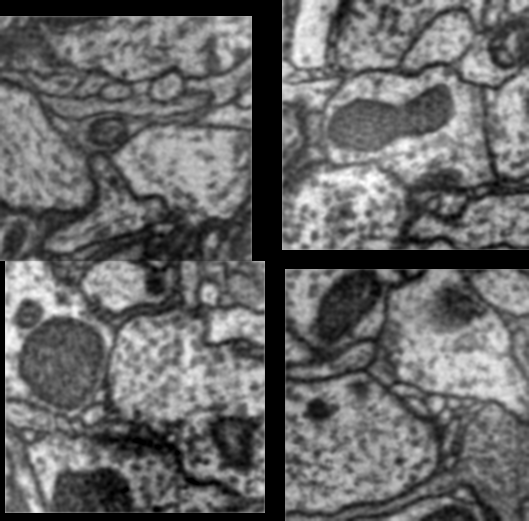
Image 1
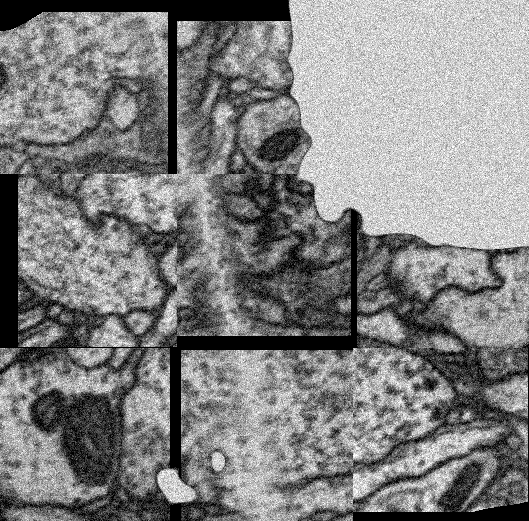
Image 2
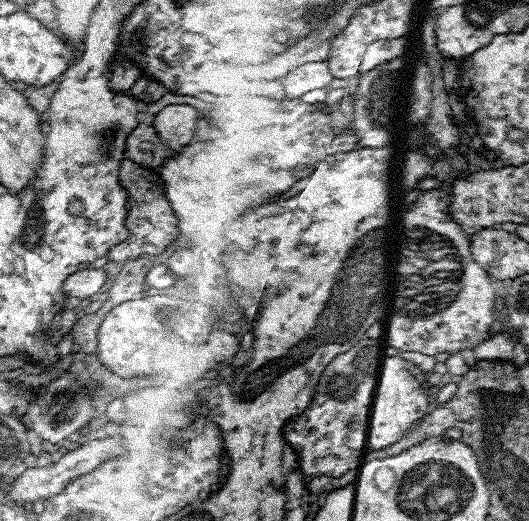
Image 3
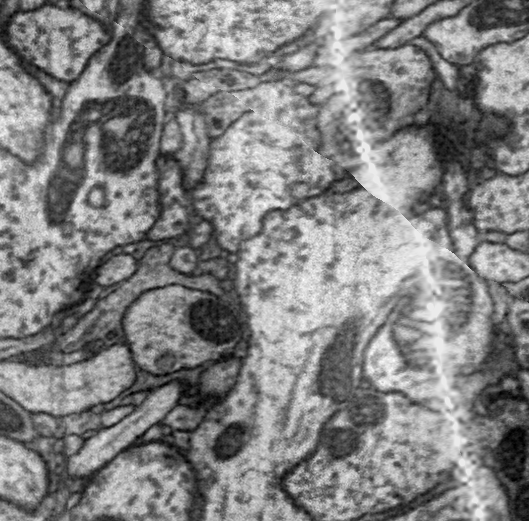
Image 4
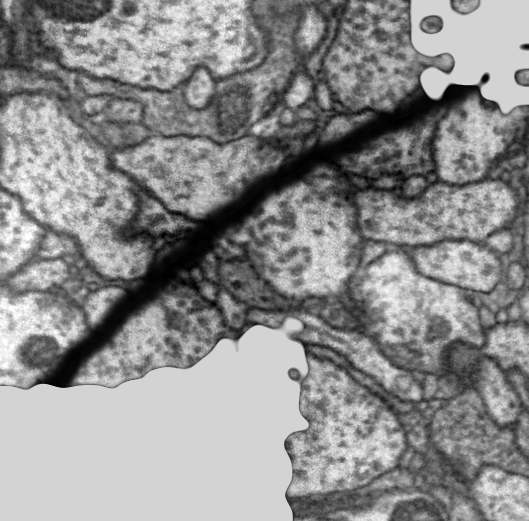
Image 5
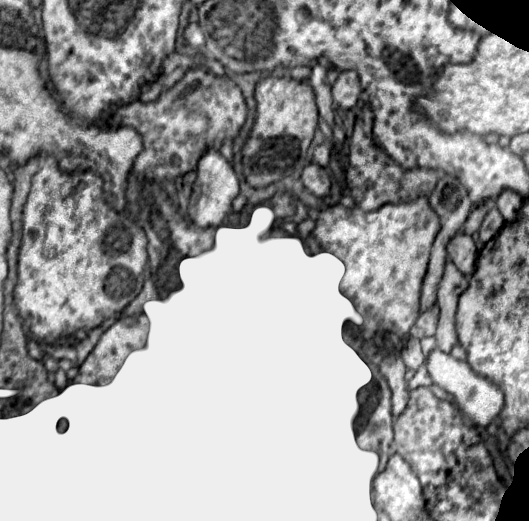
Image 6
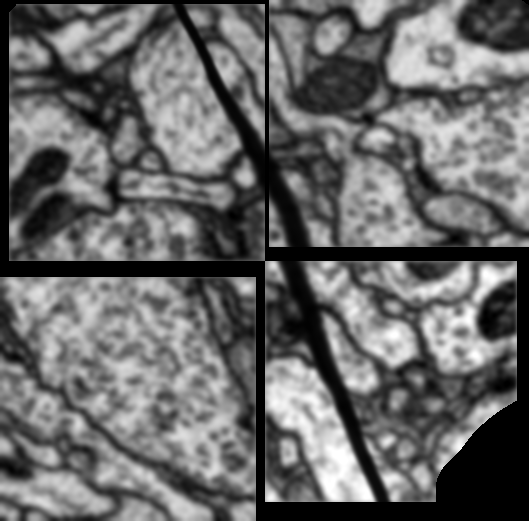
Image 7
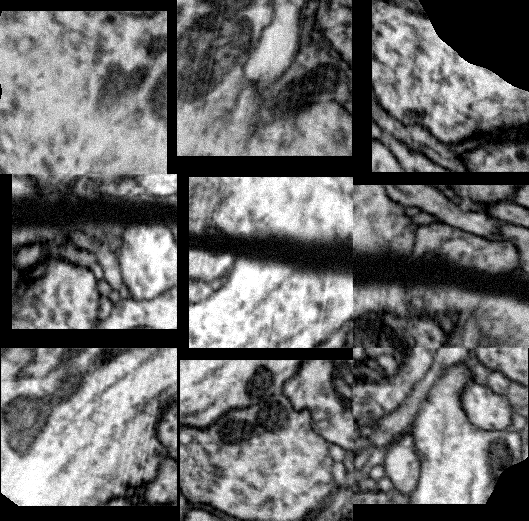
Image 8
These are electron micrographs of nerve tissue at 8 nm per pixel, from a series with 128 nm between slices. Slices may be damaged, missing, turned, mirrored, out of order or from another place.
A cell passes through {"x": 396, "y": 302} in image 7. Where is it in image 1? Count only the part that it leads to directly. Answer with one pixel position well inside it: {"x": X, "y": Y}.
{"x": 452, "y": 202}

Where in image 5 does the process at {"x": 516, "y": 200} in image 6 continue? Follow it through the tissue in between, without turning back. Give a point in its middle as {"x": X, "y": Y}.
{"x": 92, "y": 105}

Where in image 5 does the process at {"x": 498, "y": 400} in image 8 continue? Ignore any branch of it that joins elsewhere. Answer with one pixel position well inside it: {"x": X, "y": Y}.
{"x": 470, "y": 266}

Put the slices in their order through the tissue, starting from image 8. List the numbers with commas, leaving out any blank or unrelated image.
8, 4, 3, 6, 1, 5, 2, 7

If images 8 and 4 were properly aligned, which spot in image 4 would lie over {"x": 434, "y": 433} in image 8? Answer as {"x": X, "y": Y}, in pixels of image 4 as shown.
{"x": 526, "y": 329}

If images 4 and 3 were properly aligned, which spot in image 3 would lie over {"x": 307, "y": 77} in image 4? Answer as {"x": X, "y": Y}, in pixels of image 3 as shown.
{"x": 333, "y": 82}

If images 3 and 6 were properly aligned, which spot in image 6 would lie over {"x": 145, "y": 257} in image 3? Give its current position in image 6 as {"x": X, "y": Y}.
{"x": 343, "y": 165}

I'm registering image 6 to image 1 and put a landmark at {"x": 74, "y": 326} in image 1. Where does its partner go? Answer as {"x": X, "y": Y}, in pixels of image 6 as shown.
{"x": 275, "y": 51}

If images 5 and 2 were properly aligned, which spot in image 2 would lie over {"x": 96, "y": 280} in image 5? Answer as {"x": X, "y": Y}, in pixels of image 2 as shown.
{"x": 103, "y": 317}

